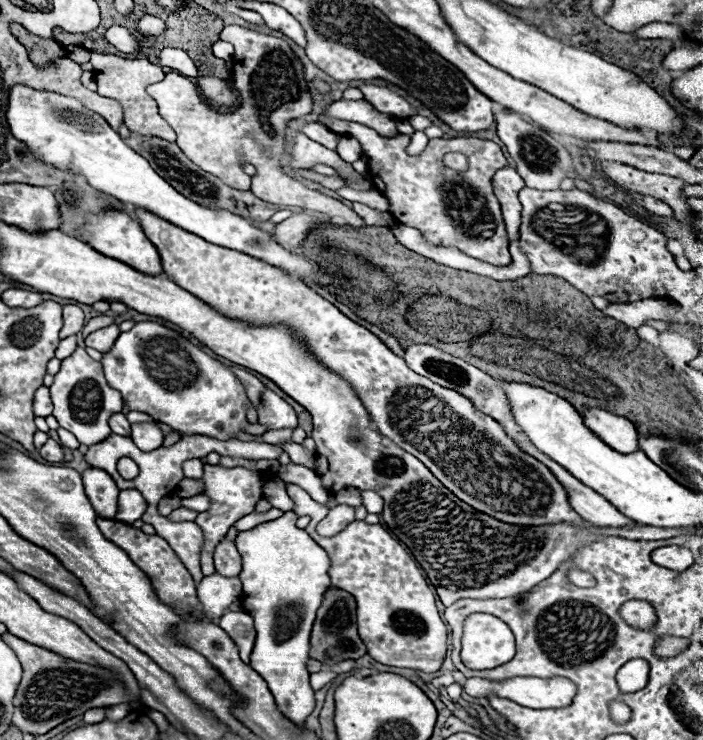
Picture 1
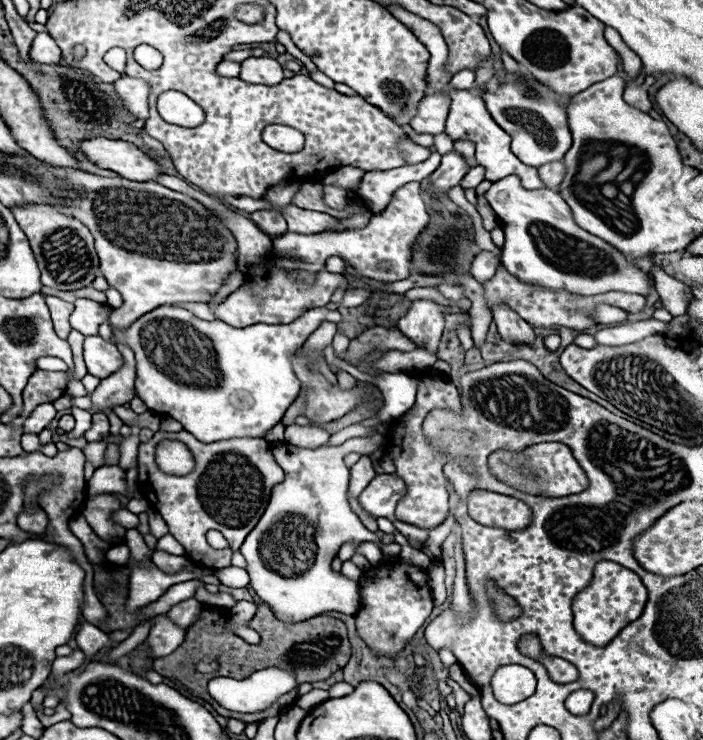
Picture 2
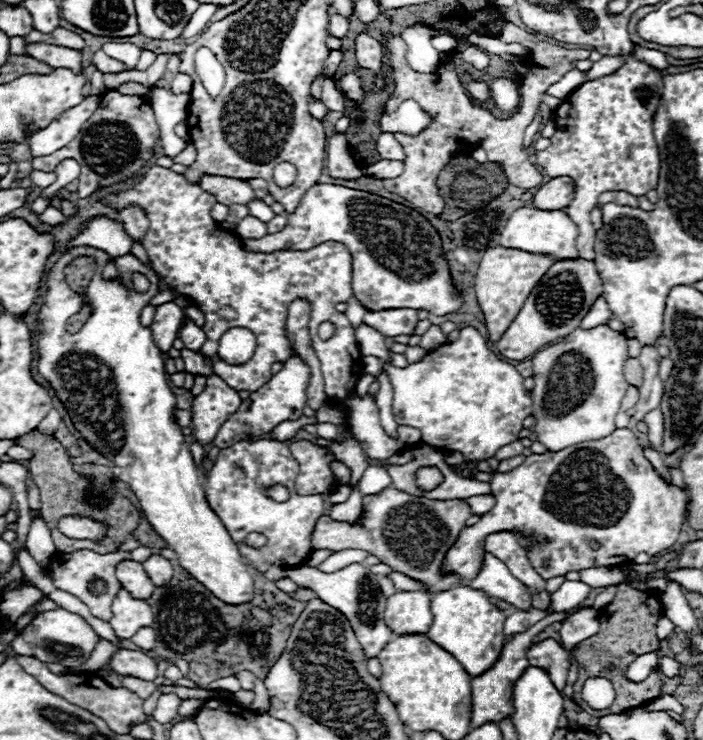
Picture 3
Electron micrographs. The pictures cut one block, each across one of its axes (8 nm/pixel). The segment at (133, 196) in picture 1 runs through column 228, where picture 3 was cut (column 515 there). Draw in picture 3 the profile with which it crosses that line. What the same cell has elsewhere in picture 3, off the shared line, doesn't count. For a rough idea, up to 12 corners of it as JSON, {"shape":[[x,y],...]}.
{"shape":[[524,206],[500,246],[578,258],[578,226],[562,210]]}

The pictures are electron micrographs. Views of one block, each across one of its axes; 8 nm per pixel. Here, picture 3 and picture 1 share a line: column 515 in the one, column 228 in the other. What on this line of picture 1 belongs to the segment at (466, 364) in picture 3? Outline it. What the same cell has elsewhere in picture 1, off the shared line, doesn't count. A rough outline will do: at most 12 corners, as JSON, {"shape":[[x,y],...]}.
{"shape":[[158,322],[102,364],[130,410],[232,440],[250,400],[234,372]]}

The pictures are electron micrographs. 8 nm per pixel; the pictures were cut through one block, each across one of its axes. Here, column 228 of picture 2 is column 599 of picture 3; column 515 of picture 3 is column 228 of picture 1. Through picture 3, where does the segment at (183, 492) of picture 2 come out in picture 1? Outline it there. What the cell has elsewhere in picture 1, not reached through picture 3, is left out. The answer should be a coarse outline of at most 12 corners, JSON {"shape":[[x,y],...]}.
{"shape":[[204,464],[212,506],[194,520],[204,530],[202,572],[212,550],[262,498],[262,470]]}

